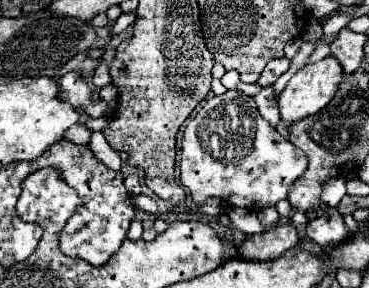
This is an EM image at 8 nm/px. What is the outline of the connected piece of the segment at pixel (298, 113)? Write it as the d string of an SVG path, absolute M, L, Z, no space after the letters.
M326 56L320 62L304 66L300 72L296 72L290 78L290 82L286 84L286 88L278 96L278 106L280 106L280 118L282 118L282 122L294 124L294 122L304 120L310 114L320 112L334 98L336 86L342 82L342 78L344 78L342 66L332 56Z

